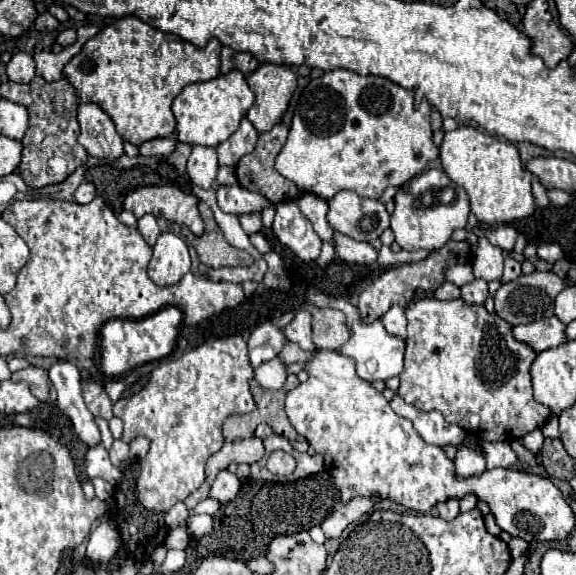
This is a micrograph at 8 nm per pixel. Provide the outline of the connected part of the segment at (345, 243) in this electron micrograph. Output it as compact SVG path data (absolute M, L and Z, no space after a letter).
M336 234L336 254L350 264L374 264L378 252L368 242L358 242L344 234Z

